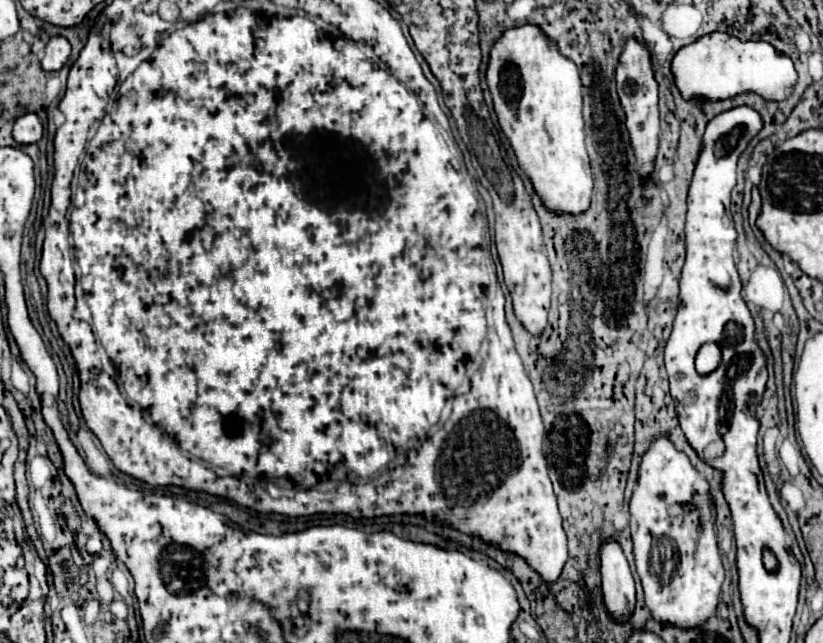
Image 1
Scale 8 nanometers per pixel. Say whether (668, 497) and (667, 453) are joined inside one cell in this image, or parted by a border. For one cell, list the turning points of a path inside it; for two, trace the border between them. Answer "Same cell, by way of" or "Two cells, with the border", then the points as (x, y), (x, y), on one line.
Same cell, by way of (676, 457)

